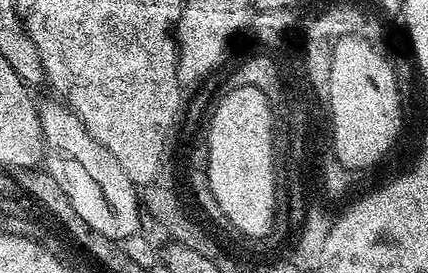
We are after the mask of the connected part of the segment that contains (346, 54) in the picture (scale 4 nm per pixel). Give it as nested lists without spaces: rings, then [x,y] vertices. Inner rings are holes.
[[[350,35],[340,38],[333,51],[329,100],[332,104],[334,150],[337,159],[354,171],[377,164],[383,153],[394,147],[394,141],[399,137],[399,112],[405,101],[399,96],[393,62],[379,47],[366,36]]]

